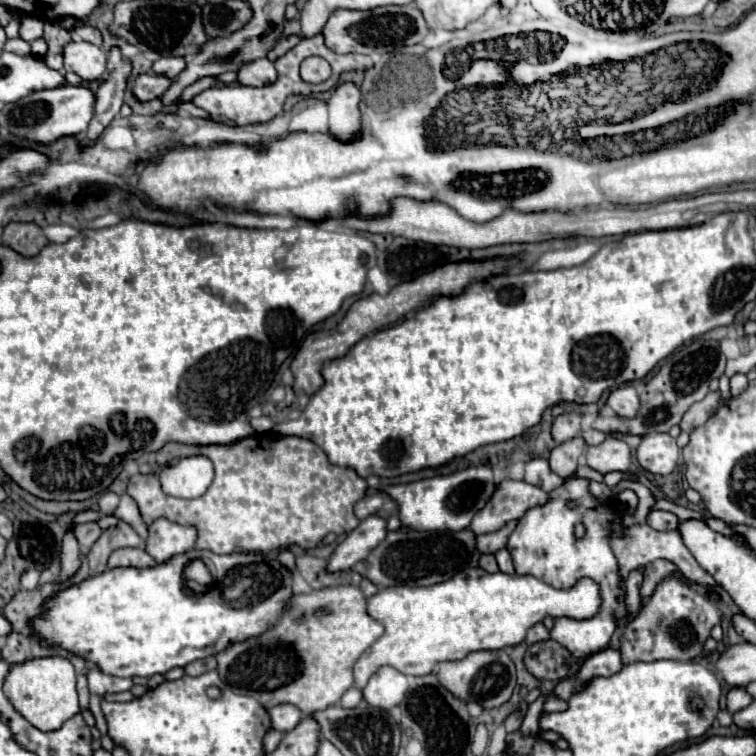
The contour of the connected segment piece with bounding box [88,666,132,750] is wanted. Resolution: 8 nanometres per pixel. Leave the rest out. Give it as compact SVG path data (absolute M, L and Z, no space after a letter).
M92 666L88 670L88 684L90 684L90 710L96 716L96 728L100 730L102 738L102 748L104 750L112 750L114 742L112 738L108 738L108 726L104 720L104 714L100 712L100 700L104 694L114 694L114 692L124 692L132 688L132 680L130 678L120 678L120 676L110 676L104 674L98 666Z

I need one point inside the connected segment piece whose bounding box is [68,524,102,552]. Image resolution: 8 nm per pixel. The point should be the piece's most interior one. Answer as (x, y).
(86, 534)

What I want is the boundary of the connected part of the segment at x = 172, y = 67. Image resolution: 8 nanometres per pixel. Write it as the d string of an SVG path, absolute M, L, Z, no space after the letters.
M168 56L168 58L156 60L152 70L154 70L154 74L166 74L170 78L176 78L184 70L184 66L186 66L184 58L180 58L180 56Z

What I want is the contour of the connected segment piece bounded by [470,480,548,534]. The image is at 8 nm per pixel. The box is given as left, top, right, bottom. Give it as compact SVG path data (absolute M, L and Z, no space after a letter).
M504 480L484 510L476 514L470 530L474 534L496 532L510 520L518 520L528 508L544 504L546 500L548 494L538 486L526 484L522 480Z

